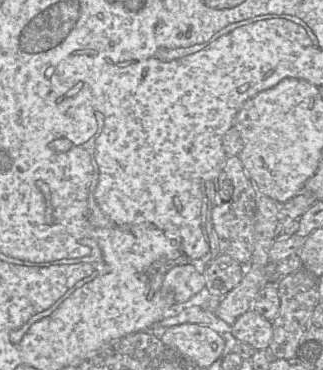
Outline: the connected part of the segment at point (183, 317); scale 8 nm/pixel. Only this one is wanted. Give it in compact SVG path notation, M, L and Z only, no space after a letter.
M192 305L184 308L176 315L162 319L151 329L145 331L153 331L154 334L159 334L171 326L184 323L206 325L219 334L222 334L222 332L229 332L232 329L229 324L218 318L214 312L204 310L198 305Z

